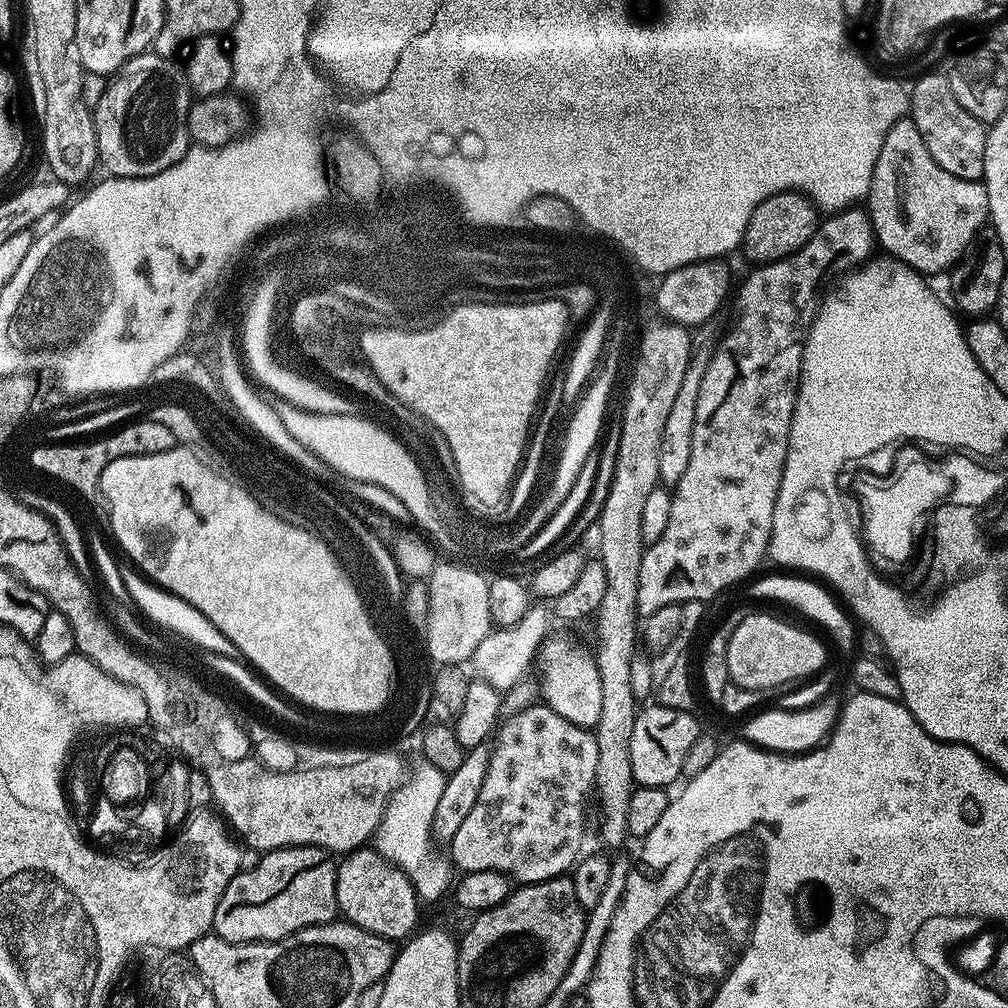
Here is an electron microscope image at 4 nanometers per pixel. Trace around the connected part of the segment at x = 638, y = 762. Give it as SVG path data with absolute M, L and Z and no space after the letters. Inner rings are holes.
M655 702L644 707L637 711L634 734L630 734L632 779L639 786L667 789L668 784L681 779L682 762L686 762L686 753L689 752L694 738L702 734L702 728L696 725L692 712L670 710ZM648 706L649 708L644 708Z

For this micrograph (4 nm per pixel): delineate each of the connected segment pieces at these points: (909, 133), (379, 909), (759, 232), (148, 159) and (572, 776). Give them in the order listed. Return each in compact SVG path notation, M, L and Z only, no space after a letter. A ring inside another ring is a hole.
M905 118L894 122L890 134L886 134L886 142L882 142L882 154L878 154L878 162L874 166L866 197L866 211L872 222L875 243L879 247L881 244L889 252L885 253L891 259L901 260L915 272L933 278L939 272L947 273L955 268L965 253L973 247L972 239L989 219L988 192L980 180L963 180L950 174L950 170L942 170L942 166L938 166L938 162L930 158L930 150L926 150L926 142L922 142L918 126L914 126L911 118Z
M375 847L358 848L339 861L336 870L336 906L347 923L370 934L384 936L387 940L404 942L418 928L416 904L418 897L412 880L398 866L382 858Z
M779 192L754 210L750 214L750 222L746 226L742 253L753 265L769 264L787 256L793 256L816 233L818 223L818 209L807 196L801 192Z
M155 51L142 52L124 63L124 73L117 75L100 96L92 121L99 163L108 171L105 173L153 176L174 166L188 153L188 107L194 103L194 96L185 73L172 63L169 57L158 56Z
M543 702L532 704L529 708L524 708L521 712L514 713L508 721L506 720L499 725L498 731L495 733L494 741L496 740L496 745L493 743L490 748L488 769L486 770L486 778L482 782L482 790L478 790L478 802L474 802L474 810L470 810L470 814L466 814L466 819L462 821L462 827L458 829L458 834L454 834L454 838L450 842L450 849L452 848L450 860L461 873L494 870L511 878L520 886L537 884L555 876L565 875L579 861L582 855L580 847L584 844L584 807L588 804L588 796L590 800L593 795L596 783L598 742L589 729L562 718L562 714L558 714L553 708L549 708Z

